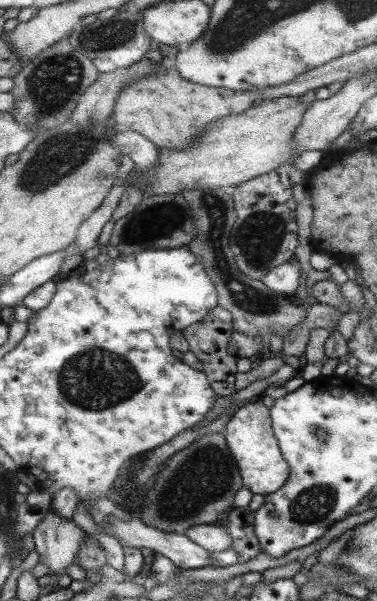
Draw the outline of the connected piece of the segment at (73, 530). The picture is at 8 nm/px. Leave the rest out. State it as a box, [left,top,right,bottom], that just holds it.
[31,505,88,576]

